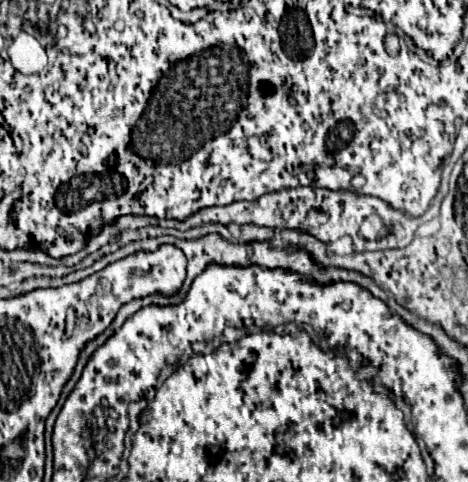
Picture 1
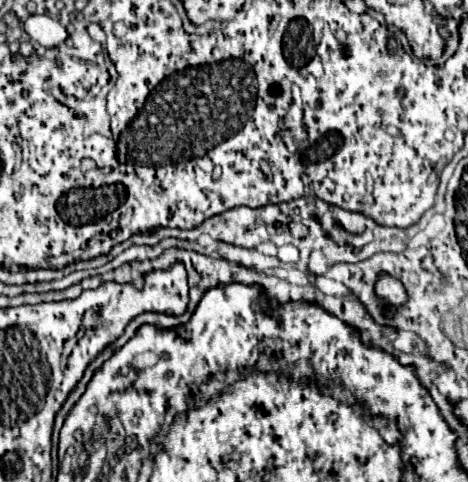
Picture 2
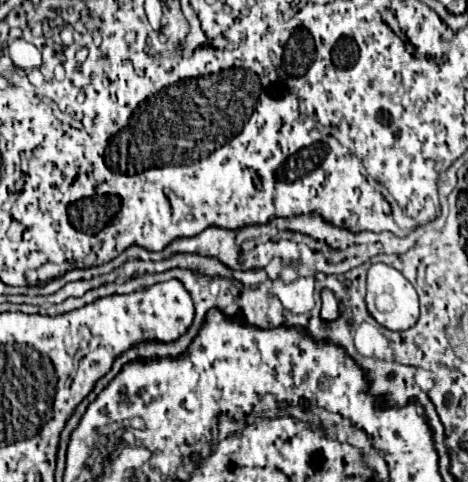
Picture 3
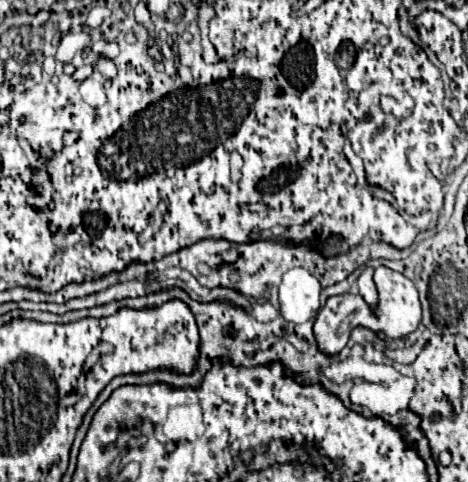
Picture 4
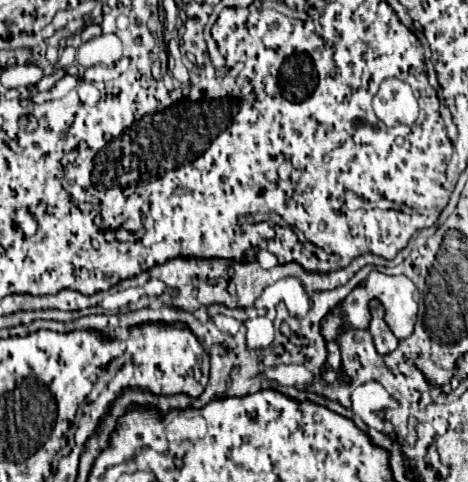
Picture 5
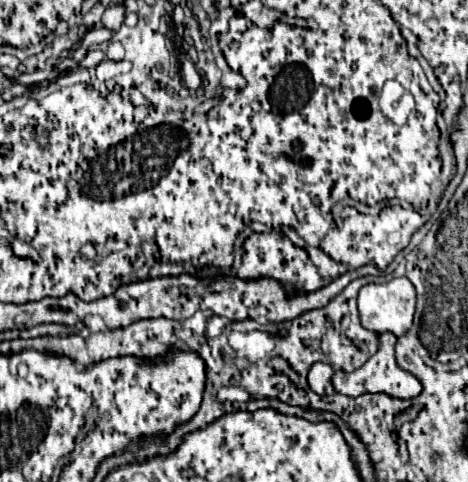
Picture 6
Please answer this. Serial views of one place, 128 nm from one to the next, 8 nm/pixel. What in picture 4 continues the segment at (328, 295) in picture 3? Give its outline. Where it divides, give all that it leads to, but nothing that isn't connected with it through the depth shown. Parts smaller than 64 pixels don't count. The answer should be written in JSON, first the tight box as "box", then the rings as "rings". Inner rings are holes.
{"box":[314,266,422,354],"rings":[[[378,266],[374,270],[374,282],[378,288],[376,308],[368,306],[360,294],[350,294],[350,292],[342,296],[330,296],[324,308],[320,308],[316,322],[314,322],[314,336],[322,352],[338,354],[346,346],[346,340],[354,326],[366,326],[374,332],[384,332],[386,338],[404,338],[406,334],[418,328],[422,320],[422,310],[420,310],[416,286],[400,272],[394,272],[386,266]]]}

